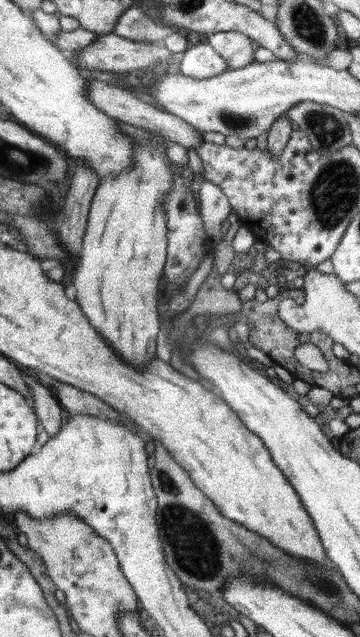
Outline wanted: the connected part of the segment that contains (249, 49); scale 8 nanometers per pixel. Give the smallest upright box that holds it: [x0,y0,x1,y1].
[208,31,256,70]

